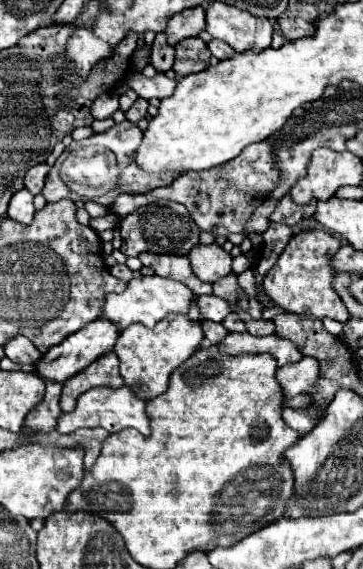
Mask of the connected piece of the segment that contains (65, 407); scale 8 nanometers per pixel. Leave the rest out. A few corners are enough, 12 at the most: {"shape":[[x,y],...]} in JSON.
{"shape":[[106,352],[64,382],[60,408],[96,386],[120,388],[118,358]]}

